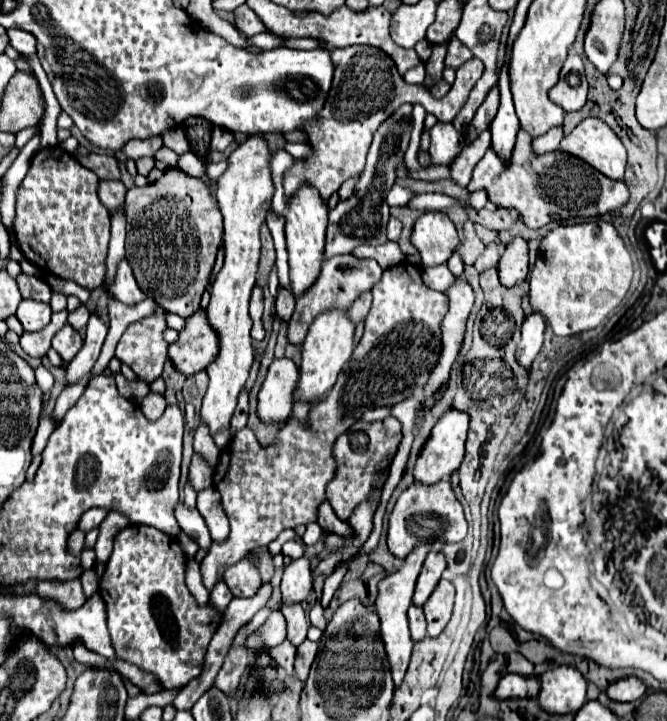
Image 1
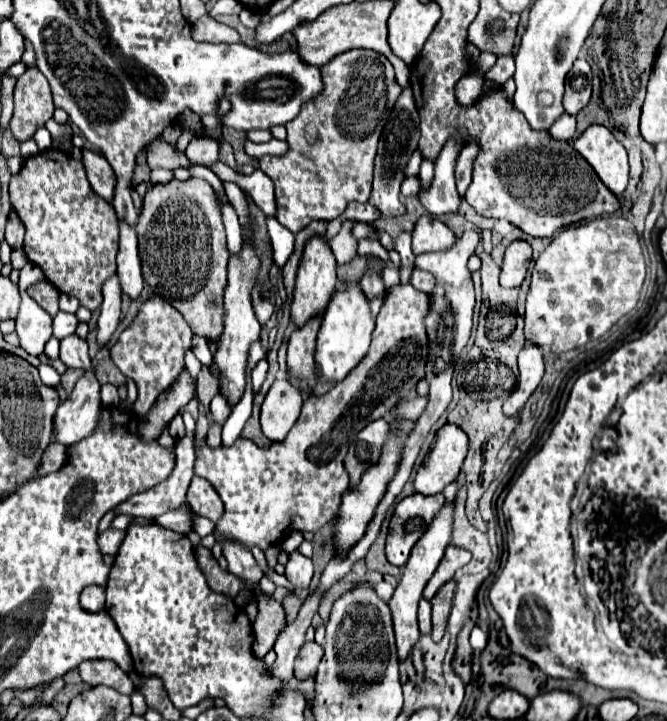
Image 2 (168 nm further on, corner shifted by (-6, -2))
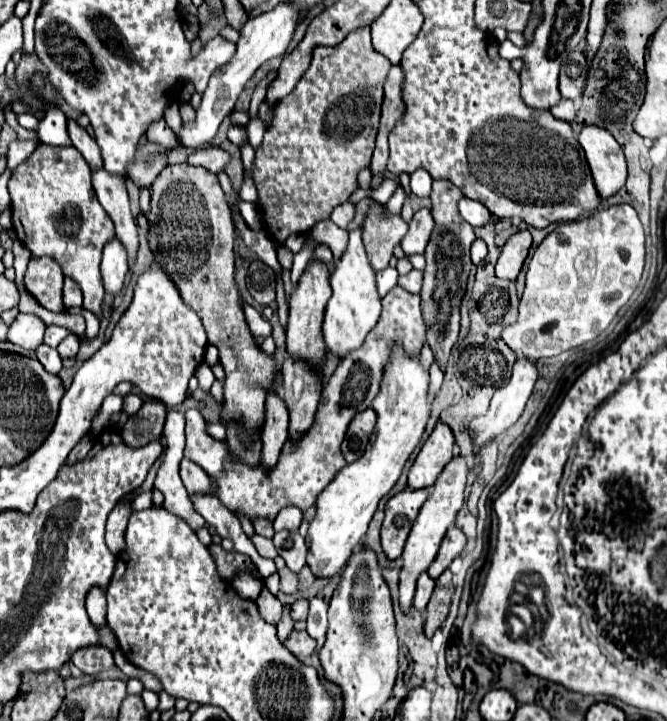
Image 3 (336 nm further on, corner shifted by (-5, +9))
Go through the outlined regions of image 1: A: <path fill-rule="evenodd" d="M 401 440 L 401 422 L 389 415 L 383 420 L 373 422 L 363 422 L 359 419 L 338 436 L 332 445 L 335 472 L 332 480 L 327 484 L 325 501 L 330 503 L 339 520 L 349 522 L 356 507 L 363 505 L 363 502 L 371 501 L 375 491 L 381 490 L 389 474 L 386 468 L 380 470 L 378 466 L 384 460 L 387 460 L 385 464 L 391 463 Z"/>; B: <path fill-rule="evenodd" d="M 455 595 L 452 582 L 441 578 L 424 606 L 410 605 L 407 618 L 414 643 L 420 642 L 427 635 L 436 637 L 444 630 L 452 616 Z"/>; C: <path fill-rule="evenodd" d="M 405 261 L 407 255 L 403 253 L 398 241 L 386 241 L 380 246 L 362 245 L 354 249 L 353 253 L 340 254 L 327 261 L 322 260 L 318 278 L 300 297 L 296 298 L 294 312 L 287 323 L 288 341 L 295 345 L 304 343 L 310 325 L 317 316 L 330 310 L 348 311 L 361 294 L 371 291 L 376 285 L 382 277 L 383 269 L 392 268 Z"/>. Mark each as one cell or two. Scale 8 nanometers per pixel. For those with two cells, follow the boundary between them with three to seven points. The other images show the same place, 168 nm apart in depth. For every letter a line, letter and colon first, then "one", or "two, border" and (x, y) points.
A: one
B: two, border (422, 607), (425, 621), (427, 634)
C: two, border (353, 254), (372, 257), (383, 268)

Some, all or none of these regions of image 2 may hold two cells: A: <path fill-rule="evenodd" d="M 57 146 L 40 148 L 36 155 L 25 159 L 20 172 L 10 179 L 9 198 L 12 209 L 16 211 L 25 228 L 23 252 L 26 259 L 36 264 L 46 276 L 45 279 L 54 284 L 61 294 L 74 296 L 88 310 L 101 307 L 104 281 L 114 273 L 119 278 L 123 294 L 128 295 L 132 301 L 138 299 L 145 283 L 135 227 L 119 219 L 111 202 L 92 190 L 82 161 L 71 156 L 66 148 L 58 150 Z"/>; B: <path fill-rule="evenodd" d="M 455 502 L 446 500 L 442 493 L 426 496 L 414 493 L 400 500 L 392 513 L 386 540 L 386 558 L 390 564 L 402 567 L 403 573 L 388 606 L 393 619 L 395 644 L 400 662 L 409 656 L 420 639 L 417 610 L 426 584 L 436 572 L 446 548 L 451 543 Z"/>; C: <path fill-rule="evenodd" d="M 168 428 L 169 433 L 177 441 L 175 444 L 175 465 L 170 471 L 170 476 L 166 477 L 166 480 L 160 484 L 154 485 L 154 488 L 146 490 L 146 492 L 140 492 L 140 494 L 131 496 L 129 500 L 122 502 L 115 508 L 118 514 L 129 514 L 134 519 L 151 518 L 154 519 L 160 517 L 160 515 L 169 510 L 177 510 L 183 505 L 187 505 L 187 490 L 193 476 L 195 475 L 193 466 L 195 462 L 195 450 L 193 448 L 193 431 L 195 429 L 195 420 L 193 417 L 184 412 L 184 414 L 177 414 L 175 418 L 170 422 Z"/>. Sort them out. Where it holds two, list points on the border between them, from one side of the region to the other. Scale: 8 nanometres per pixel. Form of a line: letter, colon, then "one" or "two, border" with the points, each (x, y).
A: two, border (118, 218), (118, 248), (116, 252), (115, 273)
B: two, border (447, 501), (434, 514), (426, 525), (425, 530), (413, 544), (403, 567)
C: two, border (181, 414), (186, 434), (176, 439)

